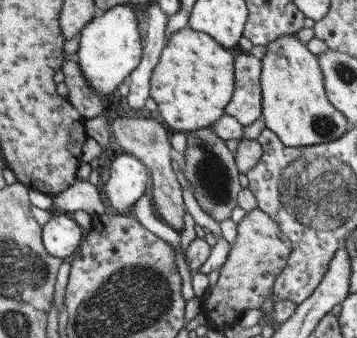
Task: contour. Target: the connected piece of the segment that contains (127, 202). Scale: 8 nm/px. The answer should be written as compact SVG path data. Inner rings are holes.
M126 152L114 158L114 161L110 164L110 178L103 190L108 197L110 208L115 209L119 215L126 214L131 208L134 208L138 199L144 196L146 188L148 188L148 180L150 180L149 170L144 166L144 163L132 154Z

